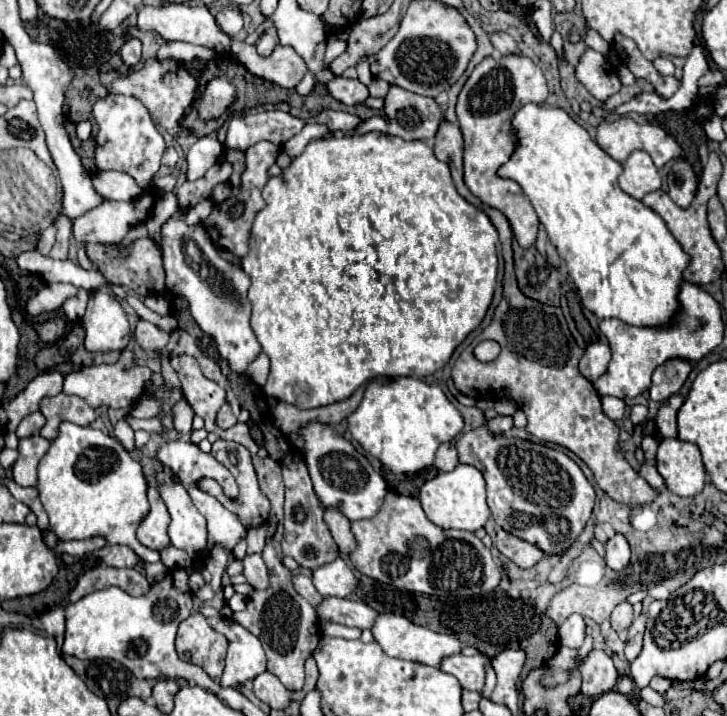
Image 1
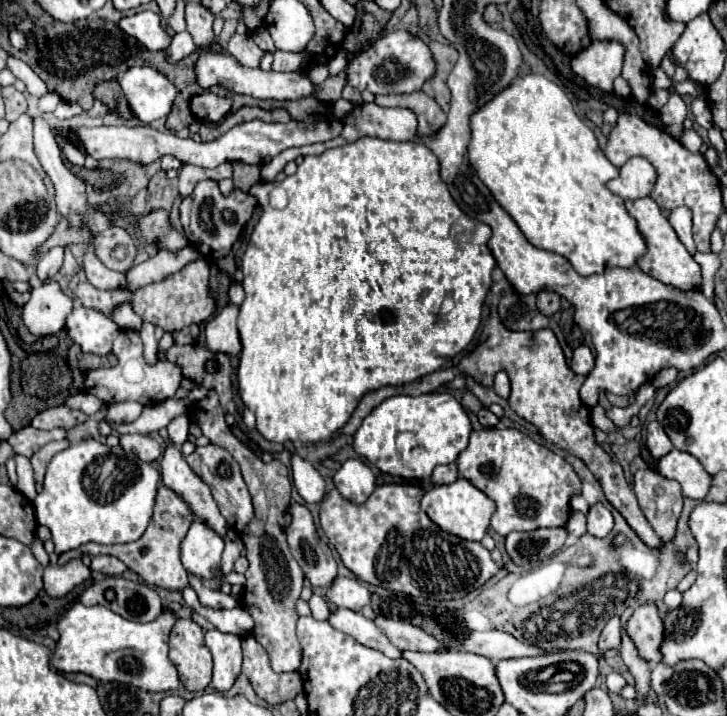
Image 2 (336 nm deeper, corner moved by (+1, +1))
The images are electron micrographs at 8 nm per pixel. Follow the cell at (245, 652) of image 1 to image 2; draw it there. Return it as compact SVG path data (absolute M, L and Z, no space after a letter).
M217 628L205 632L205 644L213 654L213 686L227 692L241 674L241 636L225 634Z

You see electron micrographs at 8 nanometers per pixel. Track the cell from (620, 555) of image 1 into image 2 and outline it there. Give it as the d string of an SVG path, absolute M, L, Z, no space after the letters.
M603 504L591 506L587 514L587 532L597 538L605 538L613 530L613 516Z

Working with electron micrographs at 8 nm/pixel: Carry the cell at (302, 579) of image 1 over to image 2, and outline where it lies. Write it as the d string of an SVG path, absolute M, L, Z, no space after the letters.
M331 608L329 624L339 632L349 634L351 638L355 638L363 646L381 650L389 658L401 658L401 650L395 648L387 640L387 636L377 630L373 620L365 618L361 612L353 612L353 610L347 610L347 608Z

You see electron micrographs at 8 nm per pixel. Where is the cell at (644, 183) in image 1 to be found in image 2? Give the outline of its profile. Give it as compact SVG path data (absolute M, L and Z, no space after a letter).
M637 156L637 158L629 158L621 166L619 176L611 180L607 188L623 200L637 200L651 194L655 180L657 180L657 172L653 164L647 158Z

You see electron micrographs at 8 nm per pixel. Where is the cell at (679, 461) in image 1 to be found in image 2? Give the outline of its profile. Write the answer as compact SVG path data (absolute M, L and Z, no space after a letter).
M671 450L659 460L659 474L665 478L673 478L681 484L683 496L703 500L711 488L711 476L705 472L701 462L679 450Z

